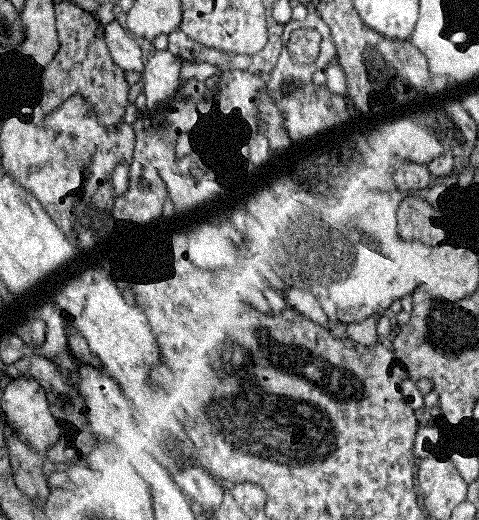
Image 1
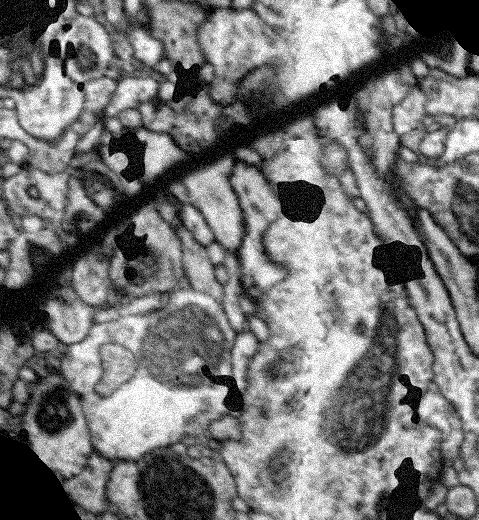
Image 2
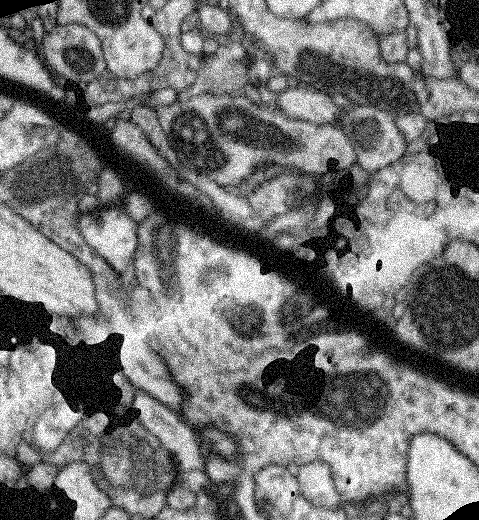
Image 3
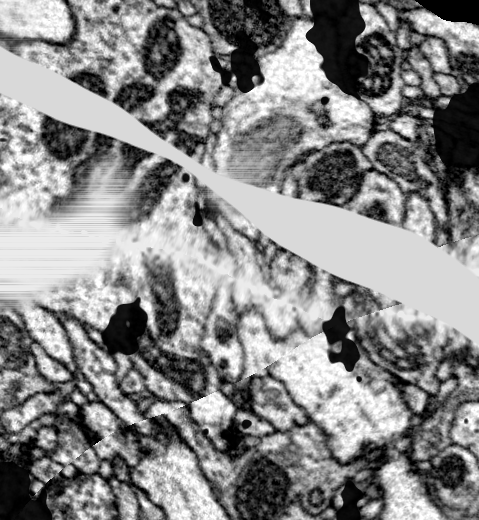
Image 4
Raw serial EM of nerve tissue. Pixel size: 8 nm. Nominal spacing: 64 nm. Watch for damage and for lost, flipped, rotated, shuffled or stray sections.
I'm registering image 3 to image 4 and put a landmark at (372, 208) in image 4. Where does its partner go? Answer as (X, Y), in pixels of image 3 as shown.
(303, 152)

